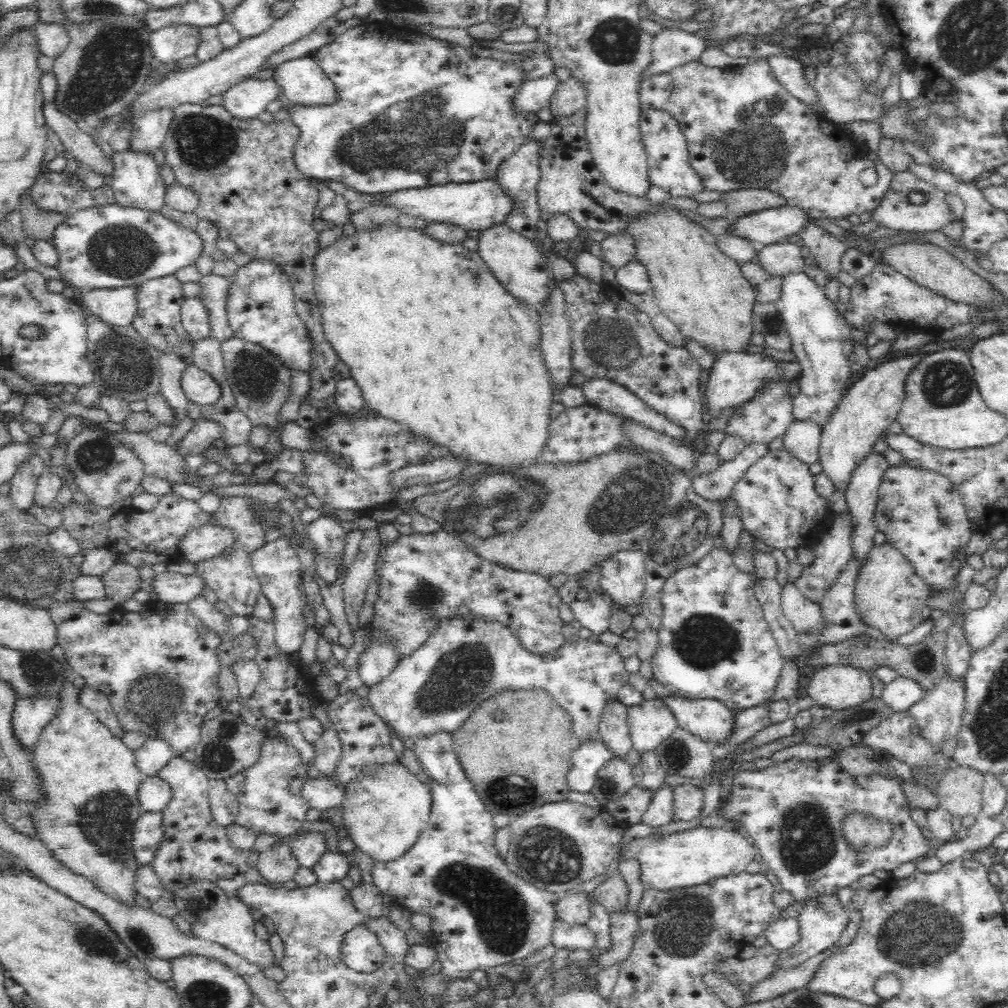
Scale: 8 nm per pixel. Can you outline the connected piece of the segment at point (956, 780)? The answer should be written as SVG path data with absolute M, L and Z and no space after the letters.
M958 765L944 774L938 784L939 807L953 816L976 818L983 811L983 773Z

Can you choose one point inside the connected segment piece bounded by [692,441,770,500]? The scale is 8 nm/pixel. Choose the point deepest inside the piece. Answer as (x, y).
(715, 485)

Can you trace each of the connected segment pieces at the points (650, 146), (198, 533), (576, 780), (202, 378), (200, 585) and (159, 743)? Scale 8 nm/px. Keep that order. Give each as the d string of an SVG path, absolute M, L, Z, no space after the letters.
M666 109L641 111L639 124L639 140L647 154L650 182L658 188L664 188L674 198L690 198L704 190L702 178L689 163L686 139L682 136L678 122L674 121L669 112Z
M206 523L186 534L184 540L180 542L180 550L185 560L199 563L210 560L228 550L230 546L234 546L236 538L238 538L236 529Z
M602 740L579 742L571 754L567 784L574 792L591 792L598 770L614 758L614 751Z
M191 365L182 374L183 390L188 396L189 403L196 403L200 407L216 405L223 396L221 384L212 375Z
M160 572L155 574L152 582L152 590L156 592L158 599L172 605L188 605L202 596L204 588L206 581L198 573Z
M150 736L134 750L136 765L146 776L154 776L174 756L174 747L164 737Z

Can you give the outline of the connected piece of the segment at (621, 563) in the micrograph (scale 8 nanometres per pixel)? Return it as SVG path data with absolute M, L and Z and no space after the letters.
M641 549L611 554L597 568L599 585L612 604L642 606L646 582L645 554Z

